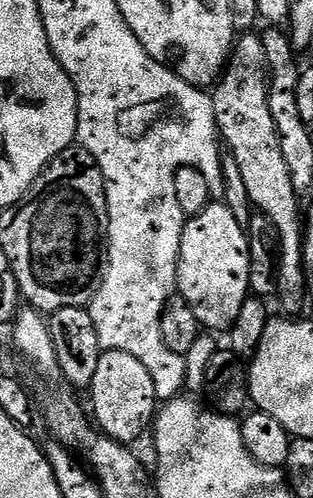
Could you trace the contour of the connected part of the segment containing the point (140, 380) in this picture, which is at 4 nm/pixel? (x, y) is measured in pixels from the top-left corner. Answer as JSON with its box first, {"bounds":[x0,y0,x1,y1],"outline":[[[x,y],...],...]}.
{"bounds":[90,351,158,444],"outline":[[[103,351],[98,360],[98,373],[94,375],[94,384],[90,388],[91,394],[90,414],[103,434],[116,442],[136,444],[132,442],[149,433],[158,413],[158,399],[150,372],[146,372],[134,356],[126,352]]]}

